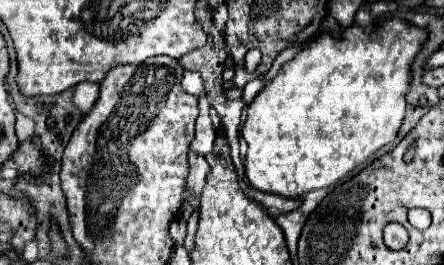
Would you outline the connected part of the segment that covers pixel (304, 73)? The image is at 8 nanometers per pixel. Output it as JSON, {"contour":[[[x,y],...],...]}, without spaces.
{"contour":[[[399,18],[385,22],[371,34],[365,34],[359,26],[349,26],[343,28],[341,38],[323,34],[303,48],[291,62],[283,64],[273,82],[247,106],[247,120],[241,128],[249,146],[245,174],[253,188],[285,198],[301,198],[311,190],[339,182],[373,152],[393,142],[405,116],[405,94],[411,80],[409,68],[425,38],[425,30]]]}

